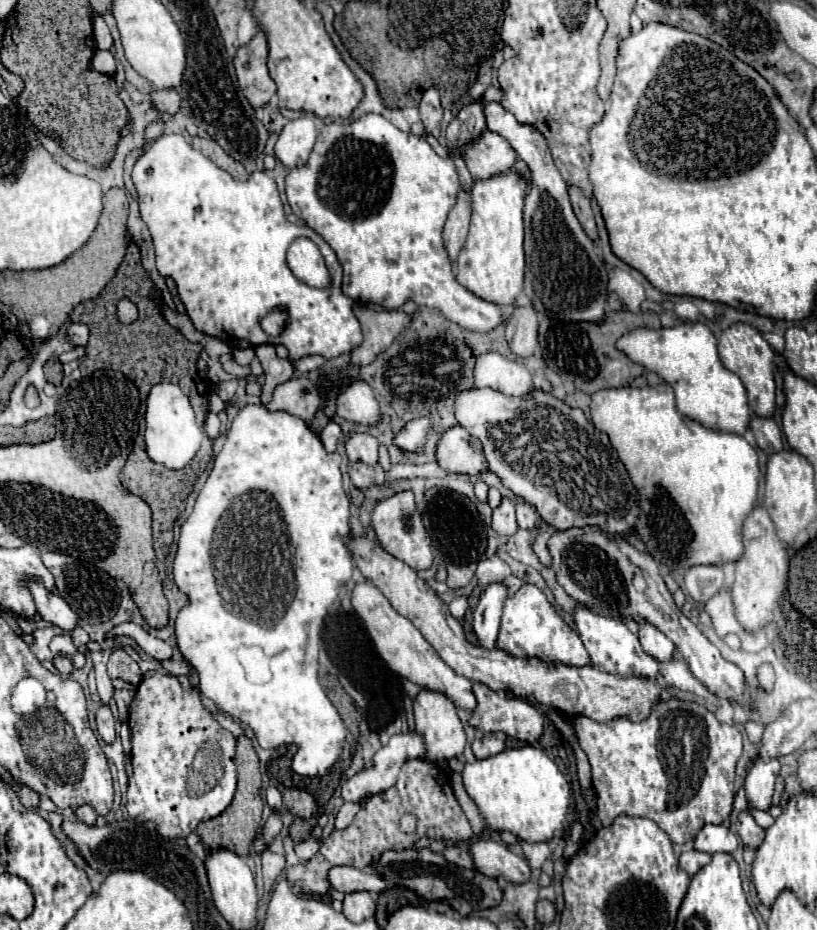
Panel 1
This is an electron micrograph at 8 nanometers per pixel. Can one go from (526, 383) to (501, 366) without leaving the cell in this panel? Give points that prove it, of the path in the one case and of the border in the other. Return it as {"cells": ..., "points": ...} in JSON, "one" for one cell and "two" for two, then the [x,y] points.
{"cells":"one","points":[[520,387]]}

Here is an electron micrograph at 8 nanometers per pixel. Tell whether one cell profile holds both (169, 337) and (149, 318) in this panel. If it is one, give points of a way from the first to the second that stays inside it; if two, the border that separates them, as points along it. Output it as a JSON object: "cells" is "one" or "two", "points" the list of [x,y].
{"cells":"one","points":[[160,325]]}

